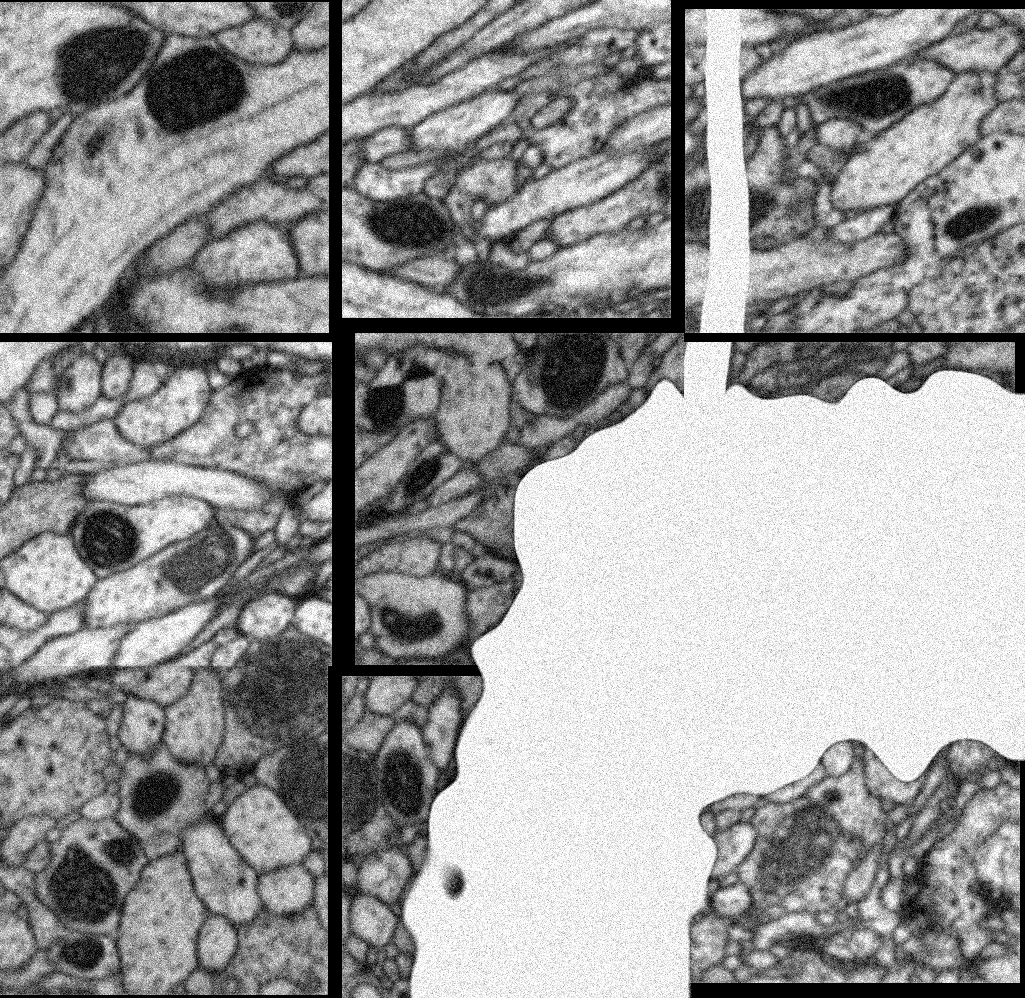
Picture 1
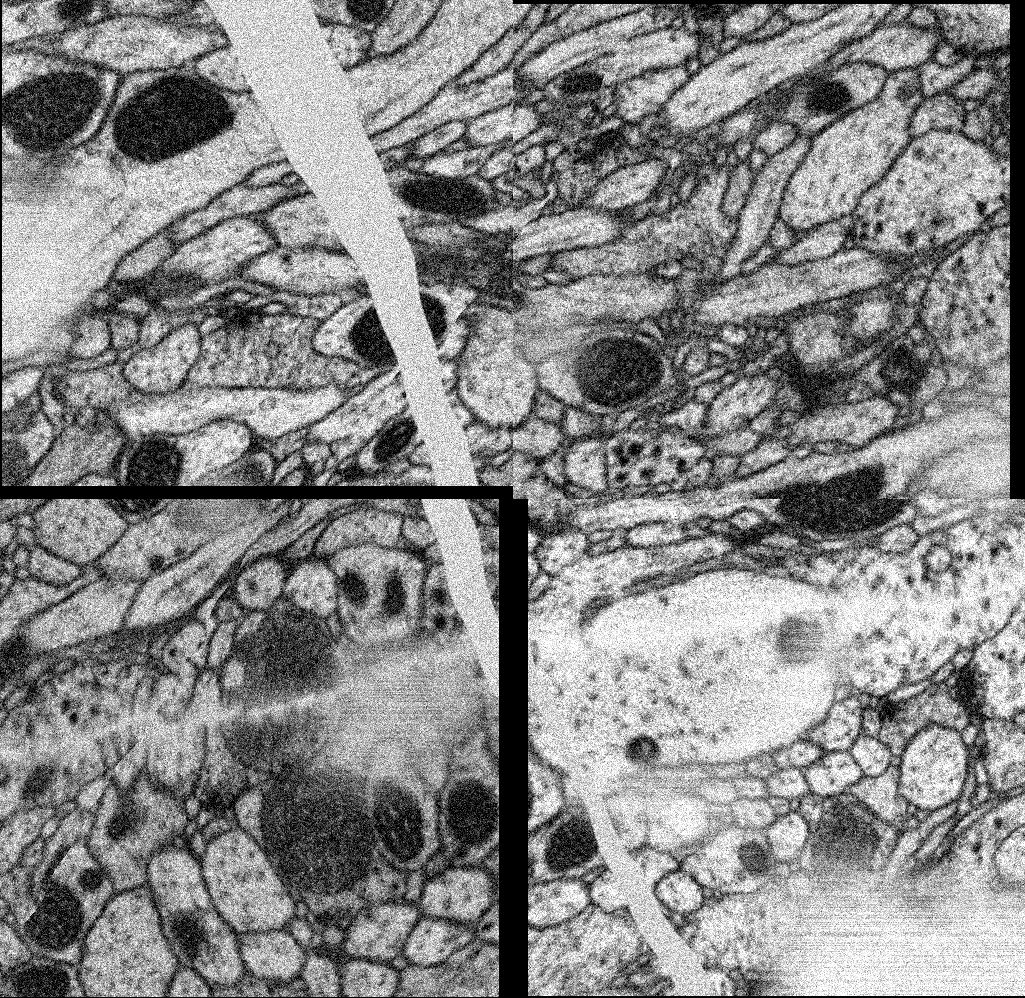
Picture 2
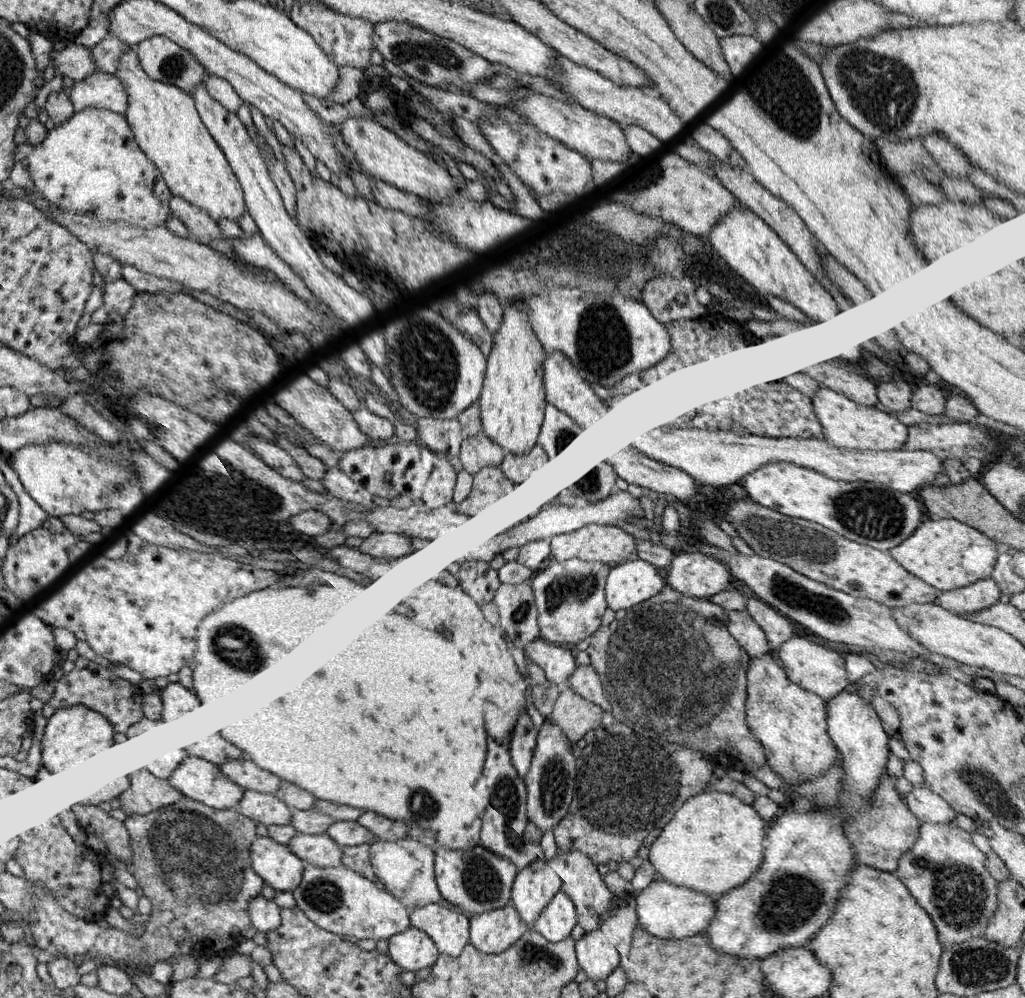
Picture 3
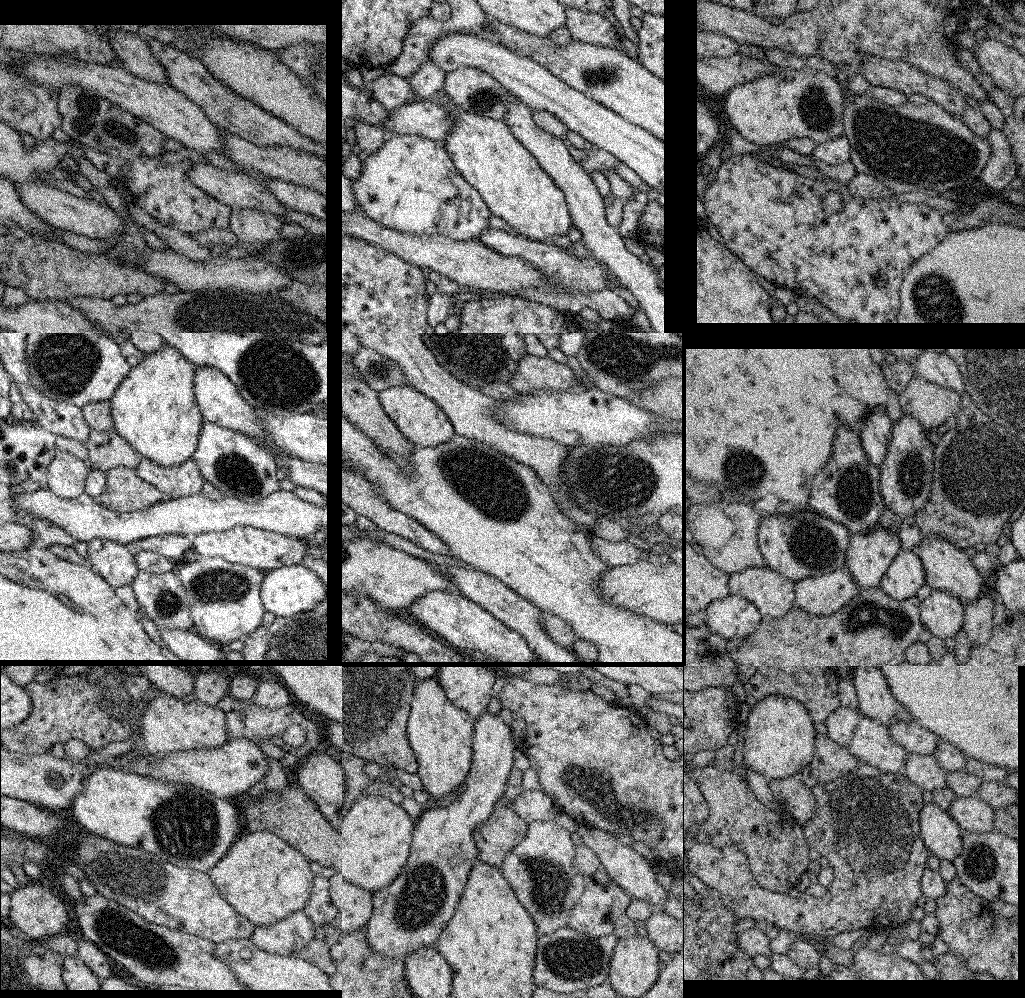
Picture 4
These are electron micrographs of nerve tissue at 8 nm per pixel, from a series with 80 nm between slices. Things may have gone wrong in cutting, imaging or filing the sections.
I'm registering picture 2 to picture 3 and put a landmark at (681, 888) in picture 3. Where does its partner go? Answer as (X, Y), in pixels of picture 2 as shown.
(267, 935)

